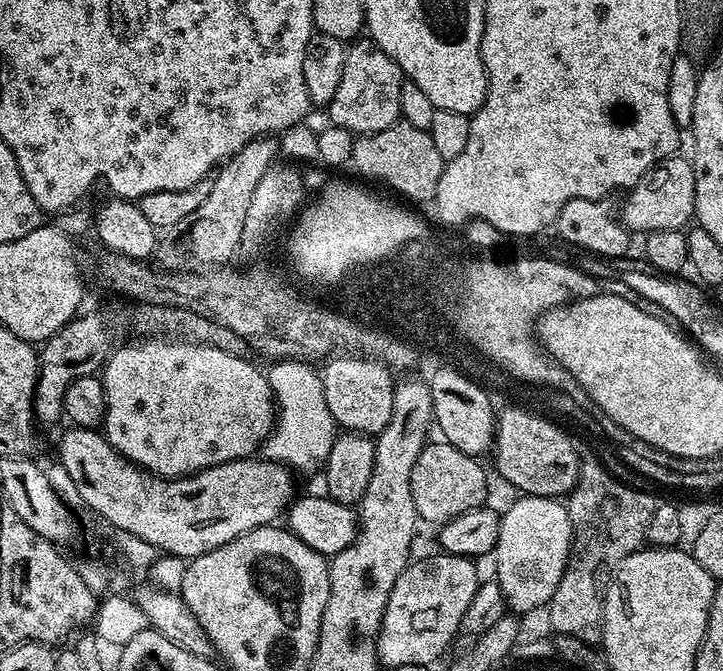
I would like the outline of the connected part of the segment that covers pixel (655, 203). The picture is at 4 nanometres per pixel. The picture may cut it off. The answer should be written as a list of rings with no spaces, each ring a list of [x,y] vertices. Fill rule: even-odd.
[[[669,156],[667,160],[655,164],[625,195],[628,196],[624,200],[624,216],[622,212],[622,223],[625,228],[641,234],[658,230],[680,230],[693,219],[696,211],[694,170],[691,163],[685,157],[683,160],[682,156]]]

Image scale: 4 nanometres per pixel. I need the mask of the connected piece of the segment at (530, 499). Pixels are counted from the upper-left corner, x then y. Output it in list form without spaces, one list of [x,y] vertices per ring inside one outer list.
[[[521,495],[500,516],[500,529],[494,549],[496,573],[494,579],[500,585],[505,605],[513,613],[532,612],[535,608],[543,609],[551,600],[558,582],[562,582],[564,568],[568,565],[568,552],[572,548],[572,523],[568,517],[567,503],[551,496]]]

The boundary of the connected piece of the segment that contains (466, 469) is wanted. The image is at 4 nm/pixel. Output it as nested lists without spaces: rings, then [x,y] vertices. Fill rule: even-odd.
[[[447,442],[425,444],[414,470],[410,470],[410,494],[414,494],[417,517],[428,524],[443,526],[470,510],[481,507],[488,496],[488,476],[481,461]]]

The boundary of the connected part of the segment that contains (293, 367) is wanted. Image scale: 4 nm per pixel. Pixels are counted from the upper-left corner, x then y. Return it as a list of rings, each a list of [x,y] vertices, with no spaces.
[[[288,362],[276,364],[267,369],[268,384],[272,388],[275,403],[278,405],[278,419],[275,421],[272,434],[264,441],[262,452],[269,460],[275,460],[291,469],[319,469],[328,459],[332,443],[338,435],[336,419],[326,406],[324,381],[321,373],[316,372],[309,363]]]

